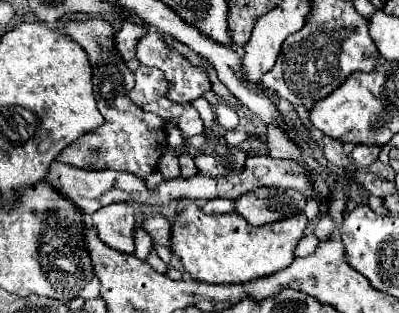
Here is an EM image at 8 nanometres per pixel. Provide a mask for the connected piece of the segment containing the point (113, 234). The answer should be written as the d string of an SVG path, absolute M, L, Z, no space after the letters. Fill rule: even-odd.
M113 203L101 207L91 215L101 241L115 251L133 253L133 231L135 231L135 211L129 203Z

